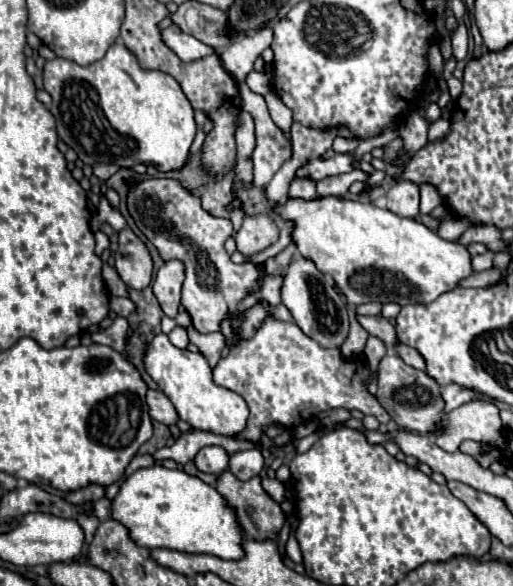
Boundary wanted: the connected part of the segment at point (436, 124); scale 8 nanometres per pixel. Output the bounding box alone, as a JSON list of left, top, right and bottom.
[429,119,449,141]

